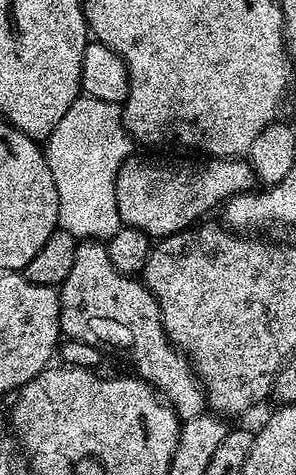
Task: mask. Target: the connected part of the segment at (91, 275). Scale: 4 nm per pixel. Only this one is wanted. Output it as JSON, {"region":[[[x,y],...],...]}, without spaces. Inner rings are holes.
{"region":[[[78,241],[75,264],[71,264],[71,272],[67,272],[67,280],[61,283],[59,293],[61,328],[70,339],[98,348],[114,346],[117,350],[126,350],[137,369],[134,370],[136,377],[149,383],[173,407],[181,422],[195,420],[203,413],[207,403],[201,383],[184,353],[165,334],[157,297],[145,287],[144,281],[119,273],[100,241]]]}

